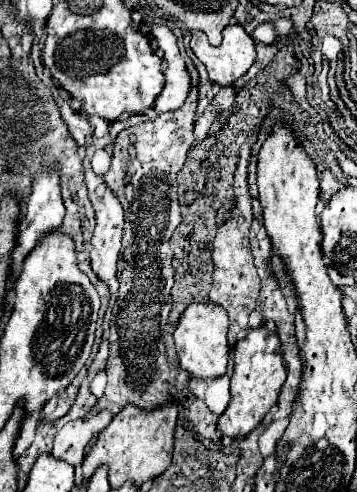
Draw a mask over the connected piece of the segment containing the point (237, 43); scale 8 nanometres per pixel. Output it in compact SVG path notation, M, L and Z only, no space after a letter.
M241 24L223 30L221 46L211 46L205 32L193 32L191 50L207 66L211 82L219 86L239 80L255 62L255 42Z

